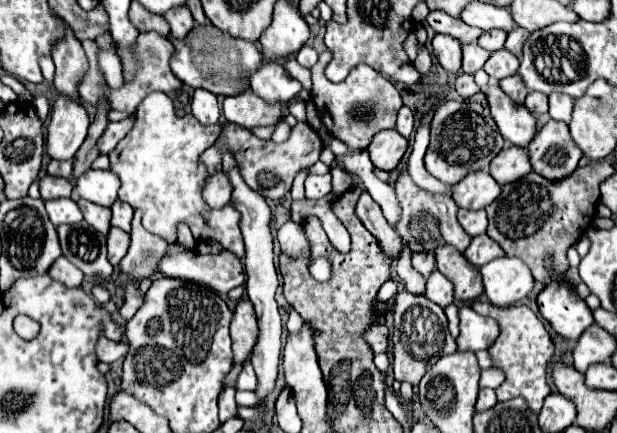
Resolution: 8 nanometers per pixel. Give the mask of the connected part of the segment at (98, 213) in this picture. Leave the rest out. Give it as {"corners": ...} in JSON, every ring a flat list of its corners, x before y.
{"corners":[[78,200,78,206,80,206,82,214,84,214,84,220,92,228,96,228,102,234,108,234,108,230,110,230,110,208,96,206,96,204,88,202,88,200]]}

